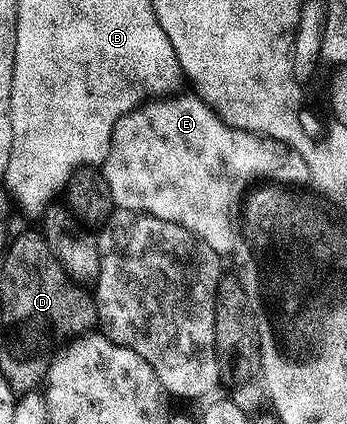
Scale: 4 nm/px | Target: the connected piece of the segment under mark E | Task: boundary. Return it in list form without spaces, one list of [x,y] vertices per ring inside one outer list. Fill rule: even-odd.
[[[172,93],[170,96],[154,97],[143,105],[131,110],[127,115],[121,116],[121,120],[117,120],[117,124],[113,128],[113,136],[111,137],[111,147],[107,153],[107,158],[103,161],[102,171],[105,180],[109,184],[109,192],[113,196],[116,207],[120,210],[135,210],[139,214],[148,214],[149,216],[157,216],[161,220],[169,220],[173,224],[177,224],[181,228],[185,228],[195,238],[200,238],[207,243],[209,248],[213,248],[213,252],[220,256],[226,256],[227,253],[236,249],[235,240],[235,224],[233,221],[233,211],[235,203],[239,200],[239,193],[255,181],[256,178],[271,176],[275,174],[277,164],[287,155],[287,147],[279,142],[275,142],[271,138],[265,138],[258,134],[250,134],[247,130],[238,130],[229,124],[225,124],[211,109],[204,104],[194,93],[187,94]]]

